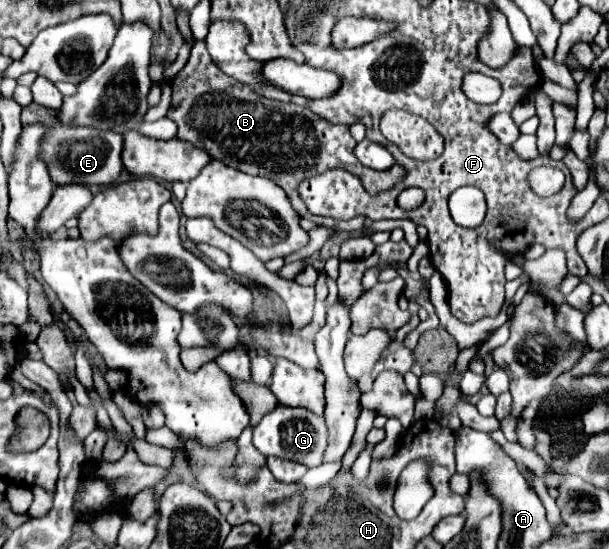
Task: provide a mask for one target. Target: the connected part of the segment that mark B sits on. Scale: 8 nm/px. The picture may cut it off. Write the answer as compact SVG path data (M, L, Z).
M193 44L185 68L175 76L173 100L167 118L179 126L179 138L207 150L215 160L221 160L223 164L245 174L267 176L273 180L285 190L293 208L303 218L307 218L307 208L297 194L297 184L303 176L315 174L317 170L347 168L363 180L367 194L385 192L407 174L407 170L399 164L387 172L377 172L363 166L353 154L357 142L351 136L349 126L331 124L317 118L313 112L303 112L301 108L269 100L245 84L235 84L235 80L229 80L223 72L219 72L205 44Z

